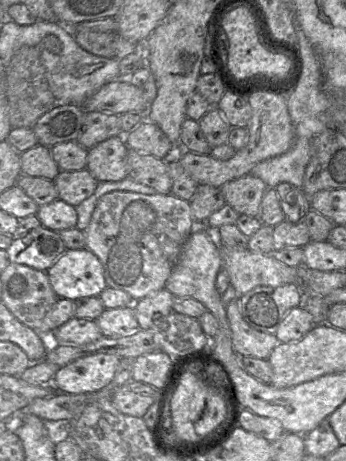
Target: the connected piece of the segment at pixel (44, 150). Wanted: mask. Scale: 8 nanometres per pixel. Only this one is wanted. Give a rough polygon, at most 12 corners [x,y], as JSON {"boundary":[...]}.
{"boundary":[[51,147],[20,154],[22,174],[54,180],[61,171]]}

